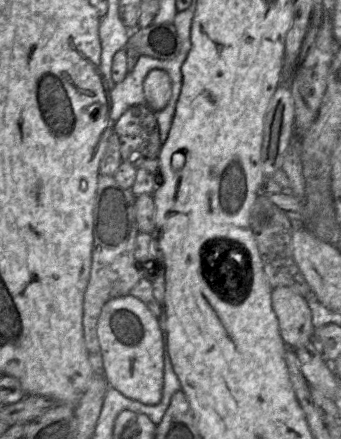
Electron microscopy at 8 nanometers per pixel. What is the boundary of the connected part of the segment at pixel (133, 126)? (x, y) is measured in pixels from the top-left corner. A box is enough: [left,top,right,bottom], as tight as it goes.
[114,105,162,171]

